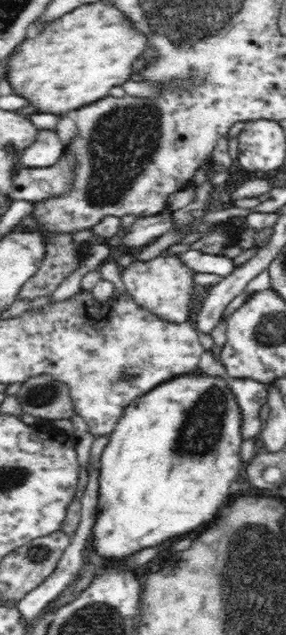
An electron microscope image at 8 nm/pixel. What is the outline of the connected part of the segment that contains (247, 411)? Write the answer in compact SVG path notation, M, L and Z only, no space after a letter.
M224 378L228 388L232 391L236 402L241 410L241 435L243 440L252 440L258 438L264 424L260 420L260 408L268 400L268 384L256 382L251 378Z

